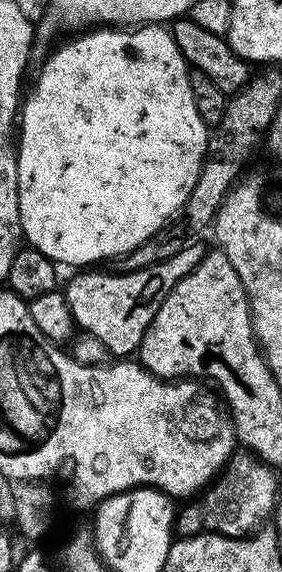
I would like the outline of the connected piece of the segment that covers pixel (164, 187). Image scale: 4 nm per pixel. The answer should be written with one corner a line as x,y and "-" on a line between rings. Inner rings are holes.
148,24
138,28
103,28
98,31
95,42
91,42
83,58
75,54
55,54
43,66
39,74
39,83
31,95
26,95
21,106
23,131
19,134
19,221
21,234
28,238
34,249
40,250
46,258
56,264
64,262
67,266
87,268
90,262
110,260
136,249
147,238
158,235
162,226
170,220
171,214
178,215
186,204
187,198
197,184
206,156
209,129
199,115
199,106
195,103
195,94
191,91
191,78
187,62
177,48
172,31
159,24

